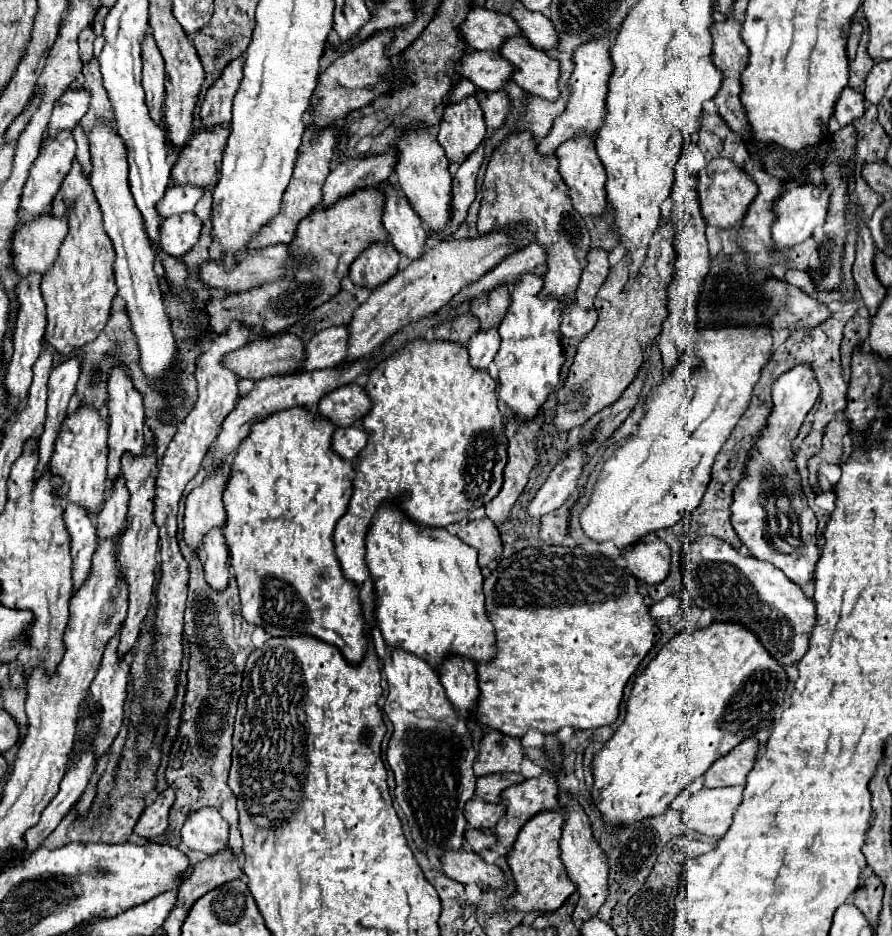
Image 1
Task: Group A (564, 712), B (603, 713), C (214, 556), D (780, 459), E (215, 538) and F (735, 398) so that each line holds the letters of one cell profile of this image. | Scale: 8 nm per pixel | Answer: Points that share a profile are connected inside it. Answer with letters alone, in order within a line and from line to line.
A B
C E
D
F

